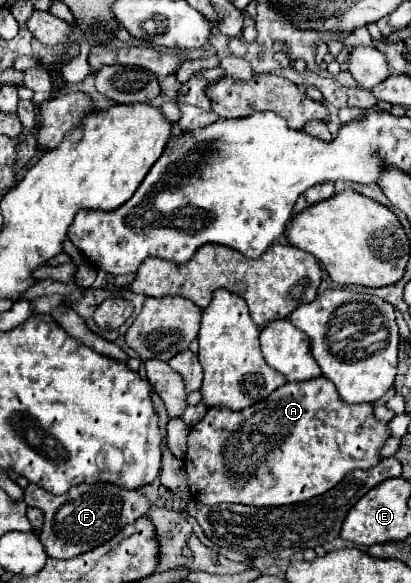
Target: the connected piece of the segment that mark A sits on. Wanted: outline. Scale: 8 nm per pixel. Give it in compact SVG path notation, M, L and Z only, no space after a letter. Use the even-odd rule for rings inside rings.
M318 377L302 383L286 383L270 393L268 399L242 411L210 407L190 429L184 467L190 495L204 505L242 503L254 507L280 507L322 495L354 469L370 469L380 461L378 451L386 439L388 427L374 419L372 405L348 405L340 401L332 381ZM236 467L252 467L252 473L244 475L236 471Z

